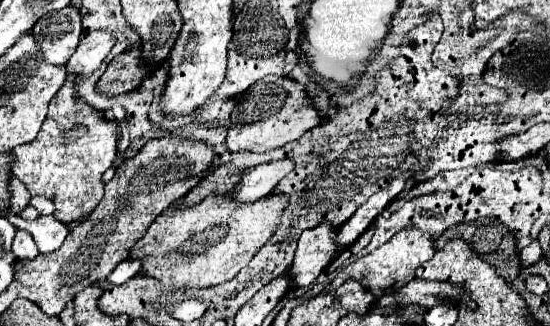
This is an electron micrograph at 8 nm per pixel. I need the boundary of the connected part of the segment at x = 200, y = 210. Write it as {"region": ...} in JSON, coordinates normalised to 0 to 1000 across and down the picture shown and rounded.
{"region":[[[413,592],[380,598],[347,635],[307,635],[275,684],[264,727],[245,745],[238,794],[256,794],[256,837],[289,856],[296,893],[409,868],[424,856],[496,727],[522,623],[525,604],[504,592],[464,623],[431,623],[431,610]]]}

